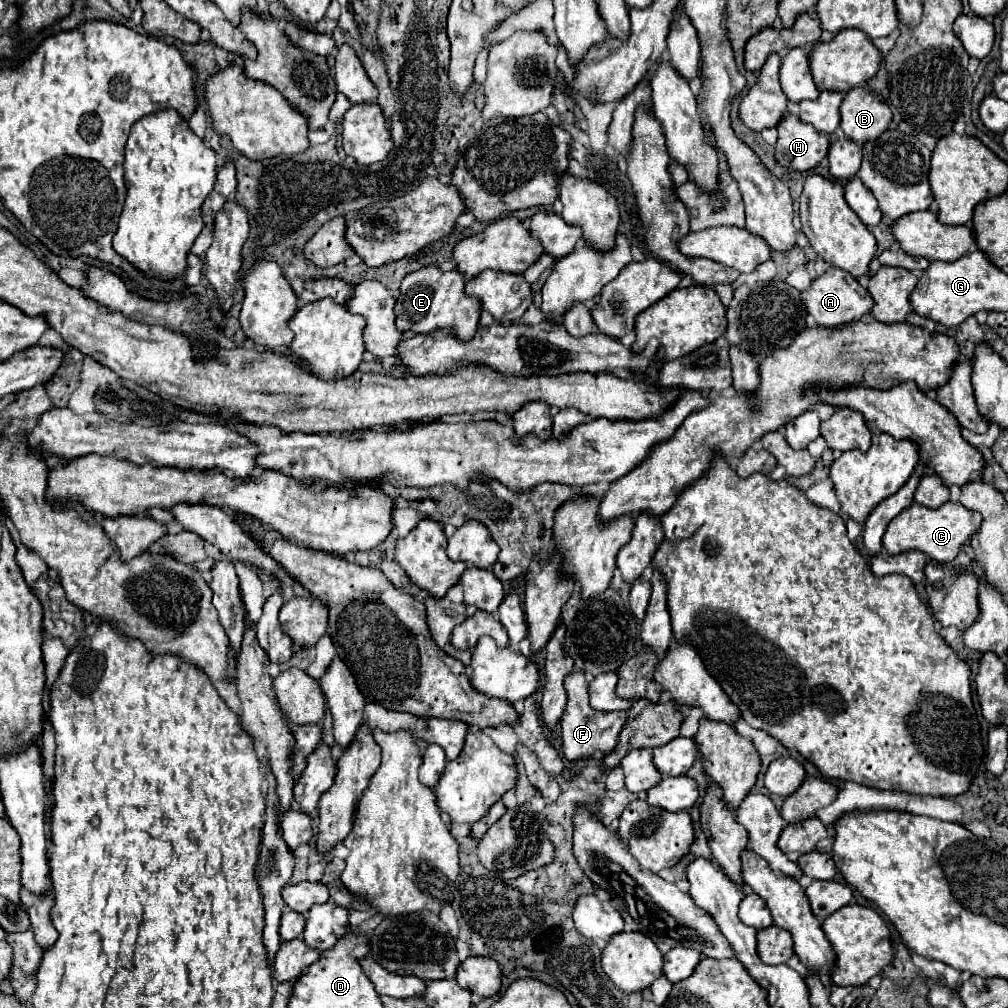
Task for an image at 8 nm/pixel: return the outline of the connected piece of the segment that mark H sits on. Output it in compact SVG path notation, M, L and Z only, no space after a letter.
M786 114L778 124L776 160L788 170L806 172L816 168L828 156L828 148L830 136L802 124L794 114Z

